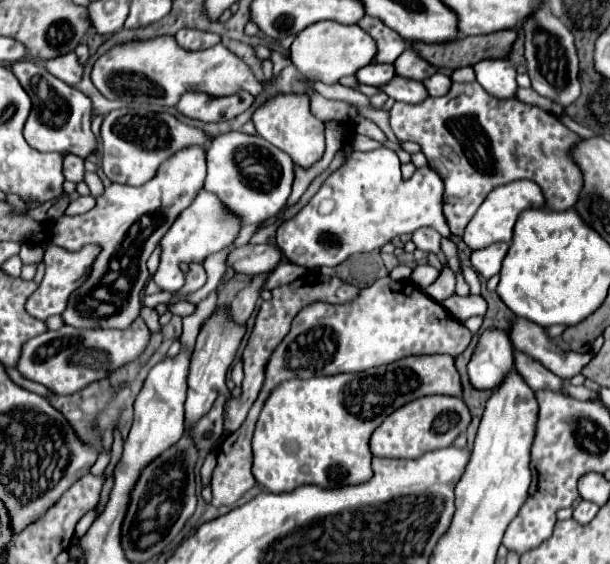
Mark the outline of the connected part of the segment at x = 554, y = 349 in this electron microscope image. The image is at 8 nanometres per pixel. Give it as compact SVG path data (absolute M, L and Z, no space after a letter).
M517 317L513 329L509 331L509 337L513 341L513 347L521 353L527 353L531 359L545 365L549 371L553 371L557 377L571 379L573 375L579 375L583 367L591 361L589 353L575 353L575 351L563 351L561 347L553 345L551 339L545 335L545 329Z

